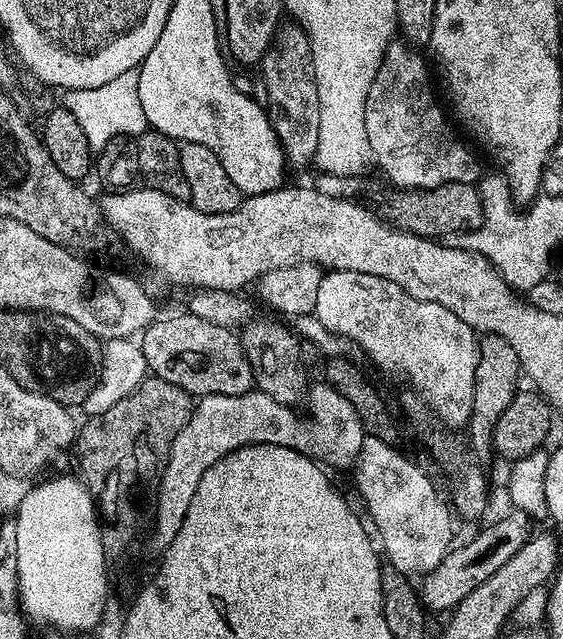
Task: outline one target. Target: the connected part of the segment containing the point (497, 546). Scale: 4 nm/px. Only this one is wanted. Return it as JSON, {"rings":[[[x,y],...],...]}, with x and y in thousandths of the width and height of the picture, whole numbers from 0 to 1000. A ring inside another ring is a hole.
{"rings":[[[915,795],[904,797],[904,800],[897,811],[888,811],[883,817],[870,818],[861,829],[849,831],[833,848],[798,859],[792,872],[778,883],[778,889],[751,900],[748,911],[753,912],[742,917],[742,928],[746,947],[753,950],[755,956],[801,958],[808,955],[810,947],[822,936],[835,933],[835,926],[842,926],[842,920],[849,920],[849,914],[870,908],[870,901],[877,901],[877,895],[885,895],[885,889],[892,889],[892,883],[899,883],[899,876],[906,870],[913,870],[920,864],[920,858],[927,858],[927,851],[938,847],[941,840],[938,806]]]}

